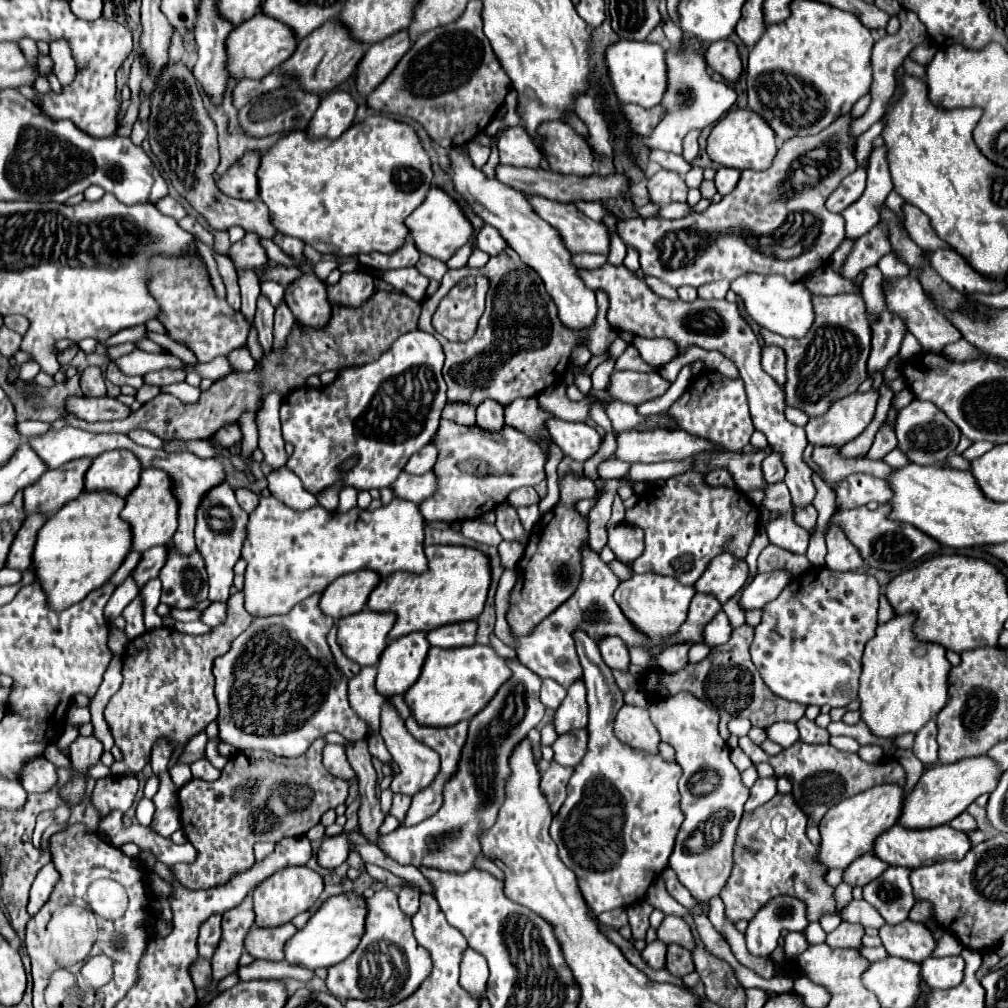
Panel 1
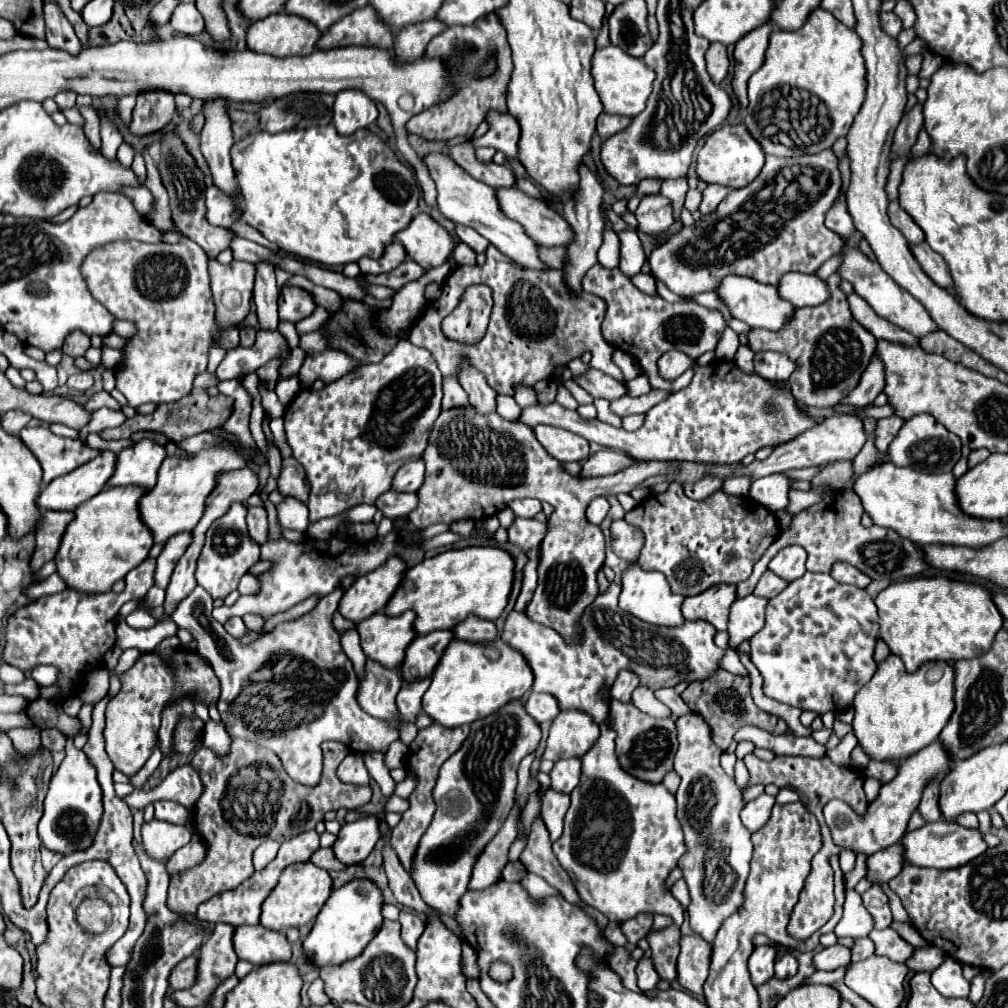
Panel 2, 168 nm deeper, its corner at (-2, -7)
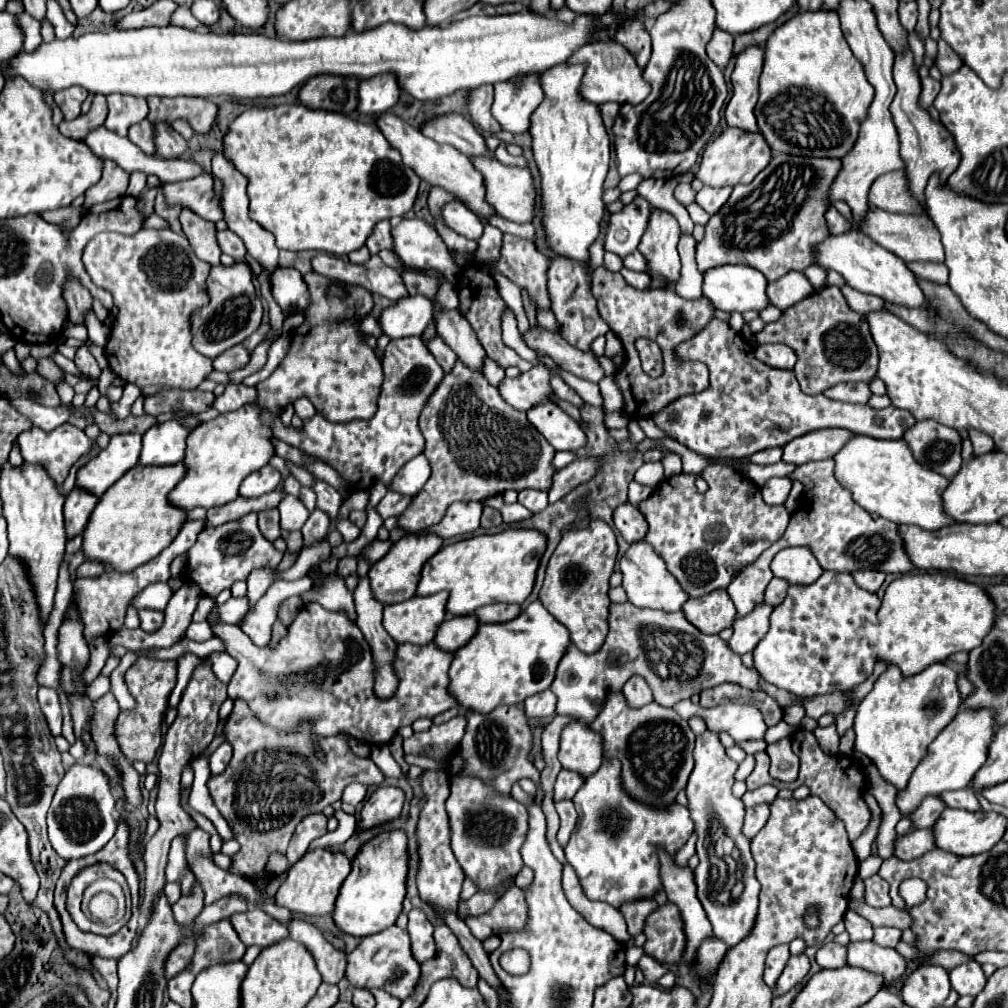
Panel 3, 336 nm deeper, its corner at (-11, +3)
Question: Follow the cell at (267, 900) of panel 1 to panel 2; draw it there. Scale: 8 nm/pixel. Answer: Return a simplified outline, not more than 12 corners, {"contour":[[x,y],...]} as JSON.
{"contour":[[310,861],[284,869],[260,923],[274,931],[316,919],[332,877]]}

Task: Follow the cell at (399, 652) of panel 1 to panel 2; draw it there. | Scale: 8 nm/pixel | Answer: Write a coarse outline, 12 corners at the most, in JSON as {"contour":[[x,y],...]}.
{"contour":[[452,631],[416,637],[400,667],[402,679],[430,675]]}

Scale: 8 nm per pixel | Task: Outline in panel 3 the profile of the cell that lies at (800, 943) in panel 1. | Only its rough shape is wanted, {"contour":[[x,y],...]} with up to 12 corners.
{"contour":[[805,953],[791,955],[775,995],[787,993],[809,971]]}

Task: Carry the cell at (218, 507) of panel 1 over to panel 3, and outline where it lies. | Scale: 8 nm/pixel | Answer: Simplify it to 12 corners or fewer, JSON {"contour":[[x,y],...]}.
{"contour":[[257,515],[199,533],[185,577],[217,597],[277,567]]}

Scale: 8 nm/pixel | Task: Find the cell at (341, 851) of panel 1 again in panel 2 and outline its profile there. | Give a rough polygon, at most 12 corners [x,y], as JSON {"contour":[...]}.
{"contour":[[374,815],[346,823],[334,843],[344,865],[362,863],[380,841]]}

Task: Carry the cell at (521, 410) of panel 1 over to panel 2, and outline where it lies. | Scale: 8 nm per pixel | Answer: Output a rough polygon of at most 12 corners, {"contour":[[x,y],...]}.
{"contour":[[496,395],[496,411],[518,421],[520,407],[510,395]]}

